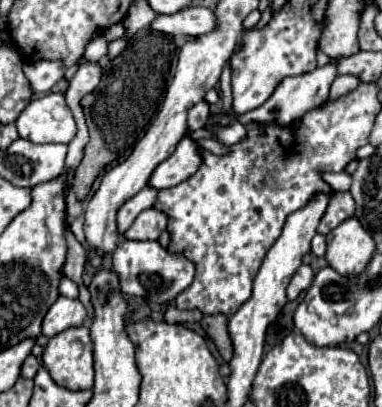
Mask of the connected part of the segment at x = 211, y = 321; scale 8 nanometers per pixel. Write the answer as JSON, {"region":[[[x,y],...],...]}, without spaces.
{"region":[[[225,314],[203,316],[201,326],[207,332],[207,336],[215,342],[223,360],[229,362],[231,356],[233,356],[233,346],[231,346],[231,338],[229,338],[229,332],[227,332],[227,316]]]}

